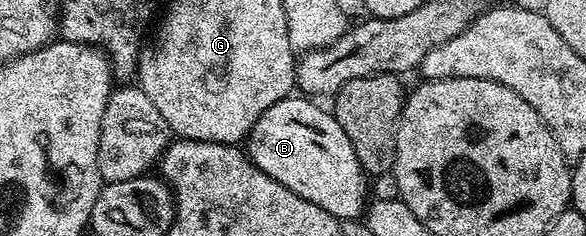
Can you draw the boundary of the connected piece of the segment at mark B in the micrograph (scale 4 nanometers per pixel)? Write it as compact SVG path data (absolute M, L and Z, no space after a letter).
M290 94L285 100L274 102L246 137L246 151L270 178L282 182L286 190L294 190L298 198L322 206L326 214L337 220L358 220L365 215L370 184L346 130L338 126L335 115L319 108L315 99L304 94Z

